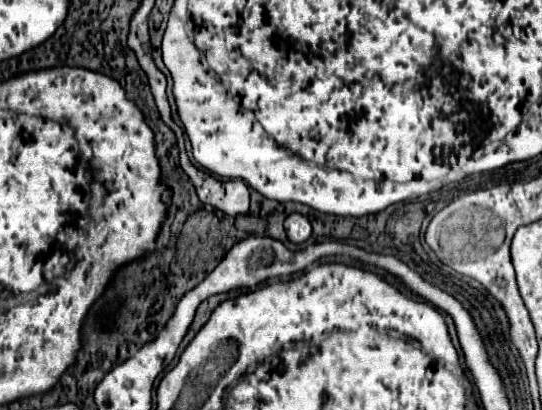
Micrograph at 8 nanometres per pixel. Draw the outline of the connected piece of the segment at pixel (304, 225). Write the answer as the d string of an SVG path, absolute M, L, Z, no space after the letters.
M291 214L287 220L285 220L285 232L287 232L287 238L293 242L293 244L303 244L309 236L311 236L311 224L305 216L301 214Z

